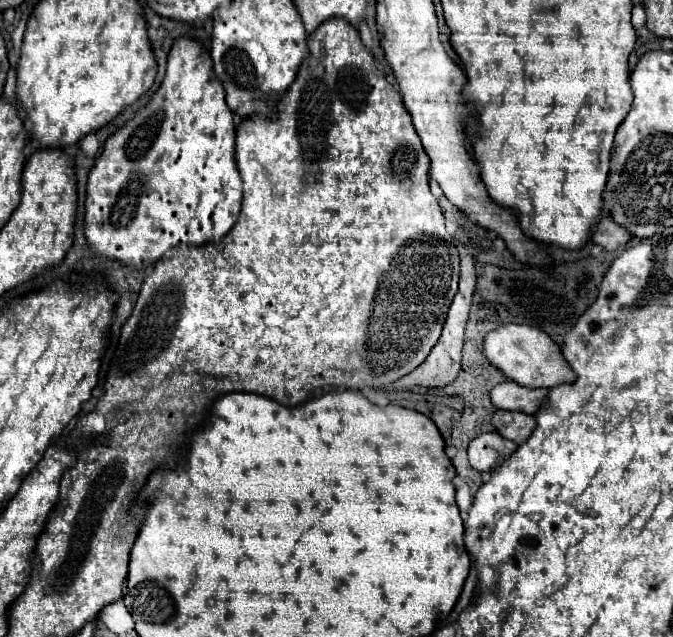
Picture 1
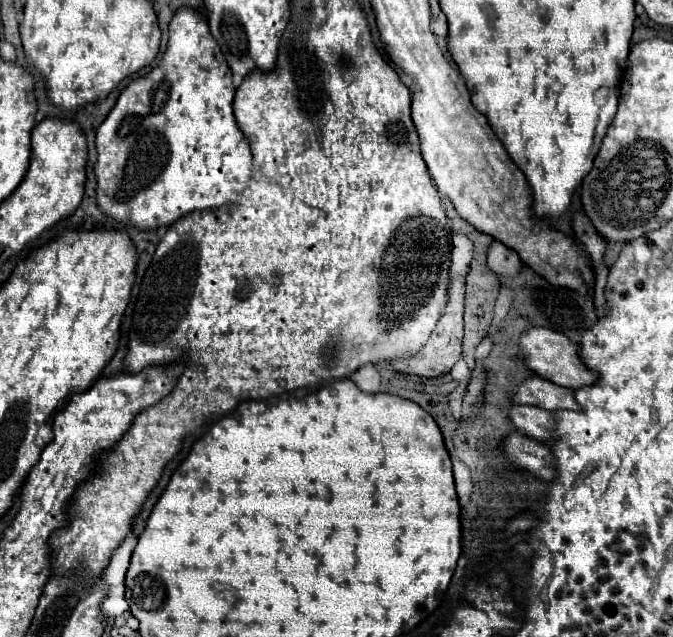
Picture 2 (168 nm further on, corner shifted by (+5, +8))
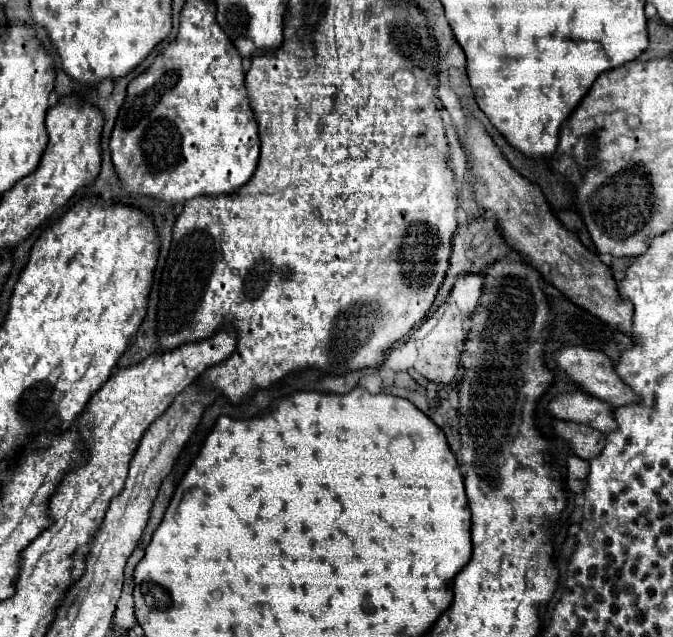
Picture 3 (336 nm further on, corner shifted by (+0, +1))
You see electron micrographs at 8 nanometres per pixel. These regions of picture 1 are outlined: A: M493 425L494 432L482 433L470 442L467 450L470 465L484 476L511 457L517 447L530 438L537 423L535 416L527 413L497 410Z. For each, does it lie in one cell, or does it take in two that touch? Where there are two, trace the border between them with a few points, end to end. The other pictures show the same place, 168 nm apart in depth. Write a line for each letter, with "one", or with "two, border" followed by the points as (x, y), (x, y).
A: two, border (495, 429), (505, 438), (513, 440), (518, 445)

